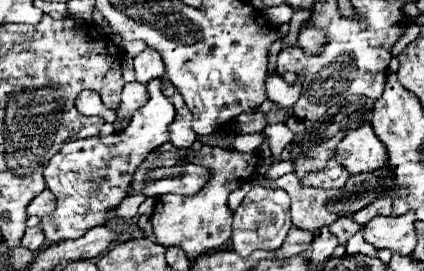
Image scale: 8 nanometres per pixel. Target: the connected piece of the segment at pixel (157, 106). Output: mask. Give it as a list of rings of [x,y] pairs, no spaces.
[[[161,78],[151,80],[149,82],[149,102],[139,108],[133,114],[131,124],[123,130],[123,132],[115,132],[111,136],[95,136],[95,138],[85,138],[85,140],[73,140],[67,142],[51,160],[49,160],[49,190],[57,196],[57,208],[41,218],[41,228],[45,232],[47,244],[55,244],[61,240],[69,240],[69,238],[81,238],[89,228],[93,226],[105,226],[109,220],[115,220],[115,208],[121,204],[123,198],[127,198],[131,182],[133,182],[133,174],[139,168],[139,164],[149,156],[149,152],[157,150],[161,144],[167,142],[167,128],[175,118],[175,108],[173,104],[165,98],[165,94],[161,92]]]

